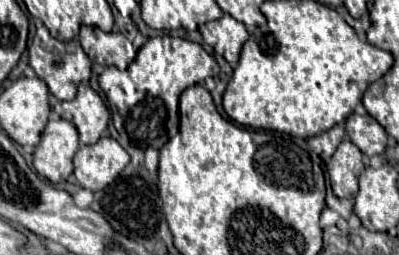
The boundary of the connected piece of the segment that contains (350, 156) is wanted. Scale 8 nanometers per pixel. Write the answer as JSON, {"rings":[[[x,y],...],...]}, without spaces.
{"rings":[[[350,140],[340,142],[328,166],[330,186],[338,198],[350,198],[358,192],[358,176],[362,174],[362,152]]]}

